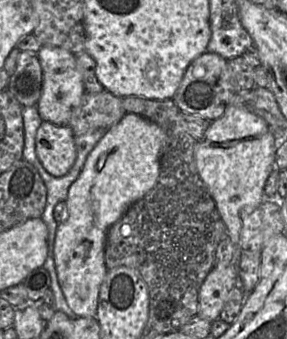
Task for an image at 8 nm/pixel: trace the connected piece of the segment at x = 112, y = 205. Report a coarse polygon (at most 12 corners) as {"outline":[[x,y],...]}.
{"outline":[[133,113],[69,187],[54,262],[96,317],[109,229],[157,184],[164,130]]}

